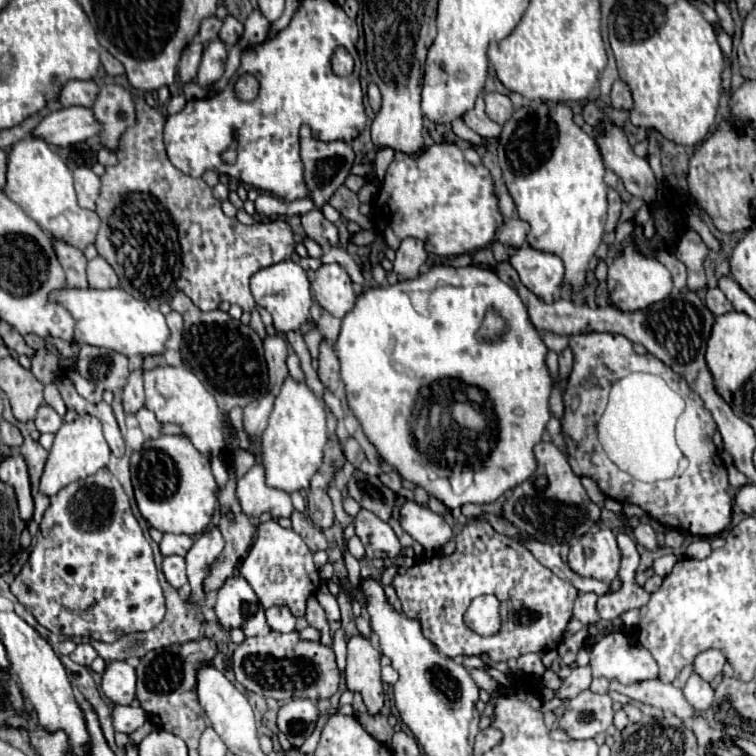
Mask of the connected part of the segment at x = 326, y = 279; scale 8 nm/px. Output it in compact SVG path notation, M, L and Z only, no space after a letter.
M321 265L311 289L317 303L333 317L345 317L347 311L355 305L351 279L341 265Z

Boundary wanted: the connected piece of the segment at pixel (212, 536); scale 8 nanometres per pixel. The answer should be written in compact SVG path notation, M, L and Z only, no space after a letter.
M211 527L205 533L195 537L193 547L185 555L185 559L187 559L187 577L189 577L189 583L191 583L191 593L193 593L191 601L193 603L205 595L203 577L207 575L207 569L213 565L217 555L223 551L223 545L225 545L223 535L219 533L217 527Z

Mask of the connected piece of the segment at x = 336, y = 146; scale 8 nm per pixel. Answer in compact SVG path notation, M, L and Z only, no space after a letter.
M303 125L301 127L301 155L303 155L303 169L305 169L303 179L309 189L309 199L315 203L317 209L321 209L331 199L331 195L345 183L349 169L353 167L355 153L345 141L331 141L331 143L315 141L311 137L311 129Z

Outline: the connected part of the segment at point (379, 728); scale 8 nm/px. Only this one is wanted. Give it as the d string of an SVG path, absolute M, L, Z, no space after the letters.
M355 693L353 697L353 703L351 703L353 711L355 711L355 717L359 719L359 722L363 728L377 741L387 746L391 746L391 739L395 733L393 727L387 723L387 717L385 715L369 715L365 705L363 705L363 699L359 693Z

